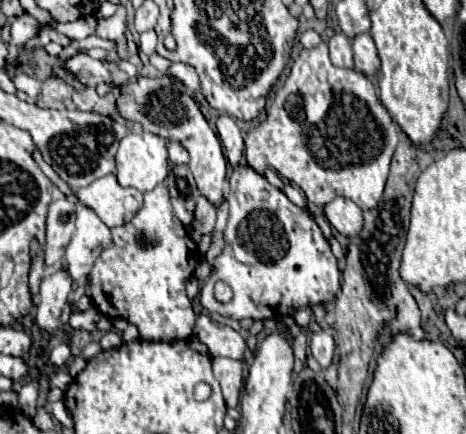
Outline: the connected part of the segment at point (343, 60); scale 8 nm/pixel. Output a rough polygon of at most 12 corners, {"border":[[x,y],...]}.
{"border":[[335,32],[329,40],[331,62],[353,68],[351,40]]}

